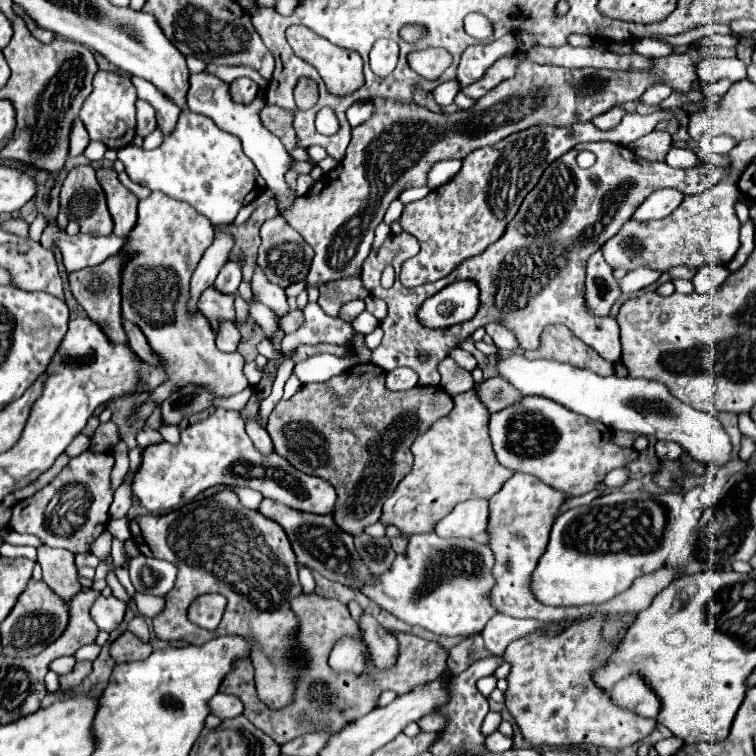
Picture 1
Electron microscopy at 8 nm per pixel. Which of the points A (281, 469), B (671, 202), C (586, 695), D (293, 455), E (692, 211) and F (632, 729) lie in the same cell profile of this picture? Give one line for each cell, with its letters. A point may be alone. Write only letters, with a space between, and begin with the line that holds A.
A
B
C F
D
E

